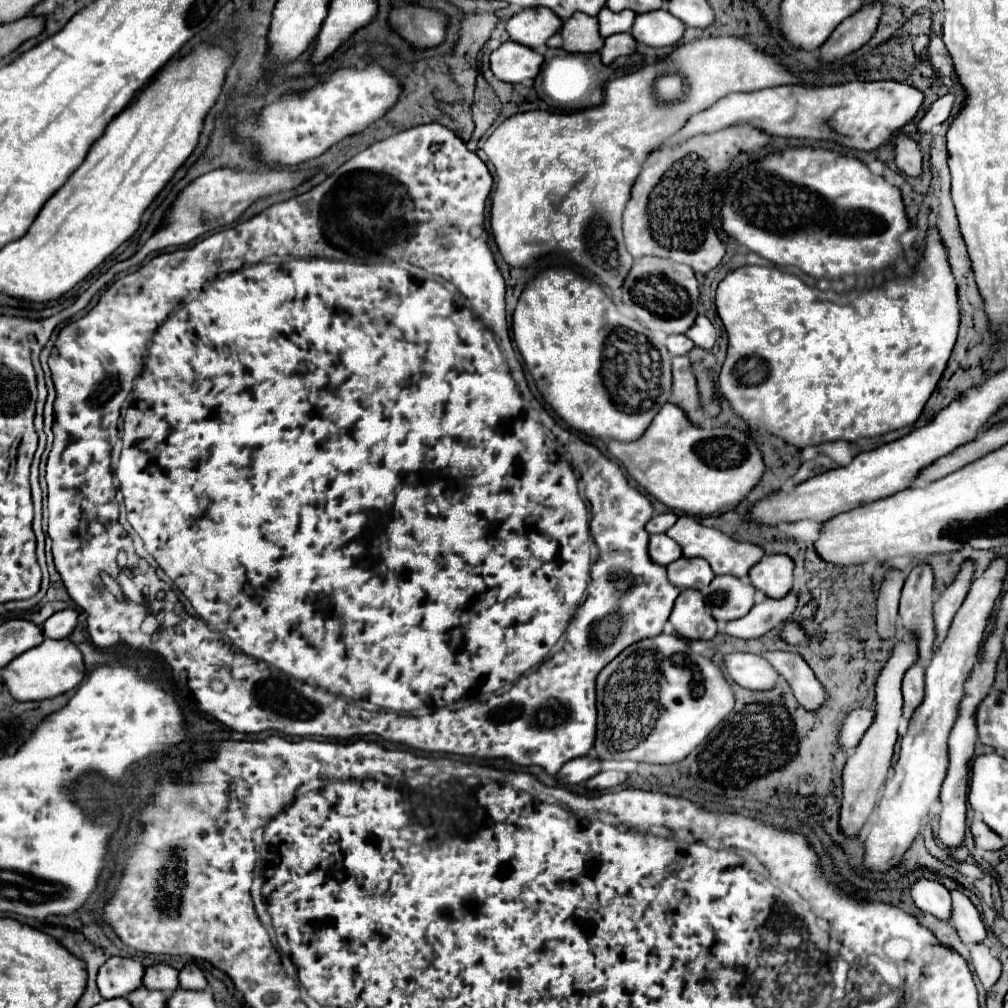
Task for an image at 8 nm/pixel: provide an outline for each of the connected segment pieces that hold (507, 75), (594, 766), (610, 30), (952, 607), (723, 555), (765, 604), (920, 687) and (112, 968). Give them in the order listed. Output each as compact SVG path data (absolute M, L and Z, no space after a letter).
M504 42L490 56L490 68L496 78L510 84L530 84L544 62L544 56L518 42Z
M582 756L582 758L574 758L570 762L566 762L560 772L558 772L558 780L564 784L580 784L590 780L594 774L598 774L600 768L600 760L594 756Z
M602 8L598 14L600 20L600 34L604 38L612 36L612 34L622 34L622 32L630 32L632 24L634 24L636 14L632 10L622 10L622 12L610 12L608 8Z
M964 562L964 568L958 572L956 580L946 588L946 592L940 596L940 600L934 604L932 608L932 616L934 616L934 626L936 626L936 640L934 640L934 650L938 648L938 644L944 642L950 622L954 618L954 614L960 610L966 594L968 594L968 586L972 582L974 570L972 570L972 562Z
M680 516L678 522L666 534L680 544L682 554L686 558L694 558L694 556L706 558L710 562L714 574L732 574L736 578L744 578L748 574L750 566L756 564L758 560L762 560L762 556L764 556L764 550L760 546L748 544L748 542L738 542L716 528L708 528L708 526L698 524L692 516Z
M794 592L786 594L780 600L764 598L744 618L728 622L726 628L724 628L724 632L730 634L730 636L736 636L736 638L744 638L744 640L748 640L748 638L760 638L768 630L776 628L786 618L790 618L792 612L796 610L796 604L798 604L798 598L794 596Z
M916 662L912 668L908 668L902 682L902 694L904 694L904 718L910 720L910 716L922 704L922 698L924 698L924 666L922 664Z
M110 958L98 972L98 988L102 998L126 996L142 986L144 966L132 958Z

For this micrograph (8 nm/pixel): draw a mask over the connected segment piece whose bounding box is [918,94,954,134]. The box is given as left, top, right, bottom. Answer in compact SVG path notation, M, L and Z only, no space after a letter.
M946 94L946 96L938 98L938 100L928 108L928 112L924 114L924 118L918 122L918 134L926 134L926 132L930 132L934 126L942 124L942 122L950 116L952 104L954 104L954 96L952 96L952 94Z

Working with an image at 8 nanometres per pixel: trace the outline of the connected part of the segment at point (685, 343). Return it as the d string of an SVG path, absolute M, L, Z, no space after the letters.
M682 334L680 336L668 336L666 338L666 348L674 356L686 356L694 348L694 342L690 342L690 338L686 338Z

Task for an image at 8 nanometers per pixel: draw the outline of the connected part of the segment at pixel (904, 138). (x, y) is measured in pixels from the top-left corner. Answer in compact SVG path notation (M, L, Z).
M898 134L894 138L894 160L908 176L918 176L922 172L922 152L918 150L916 140L908 134Z

